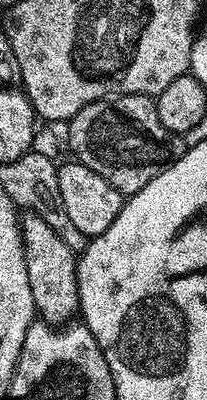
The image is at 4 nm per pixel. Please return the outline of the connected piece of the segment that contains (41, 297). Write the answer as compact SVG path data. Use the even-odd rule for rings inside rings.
M29 212L23 213L20 218L20 225L22 228L22 247L28 268L28 288L32 288L34 313L41 321L55 328L61 327L73 319L70 318L73 314L75 317L79 313L78 264L75 251L70 250L68 244L64 244L64 240L60 240L60 236L56 236L56 232L52 232L52 228L48 228L48 224L44 224L44 220L40 220L40 216Z

